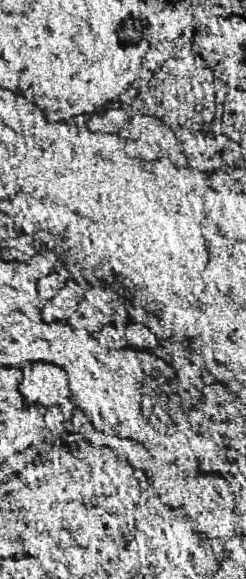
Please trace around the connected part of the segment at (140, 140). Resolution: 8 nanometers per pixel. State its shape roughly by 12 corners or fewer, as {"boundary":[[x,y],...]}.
{"boundary":[[151,115],[131,119],[127,153],[187,159],[173,131]]}

